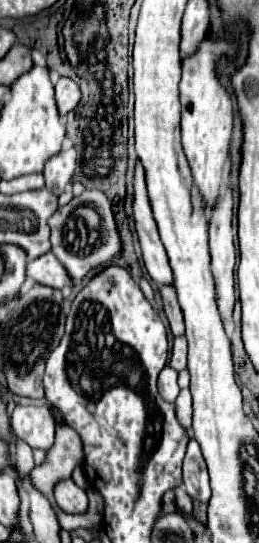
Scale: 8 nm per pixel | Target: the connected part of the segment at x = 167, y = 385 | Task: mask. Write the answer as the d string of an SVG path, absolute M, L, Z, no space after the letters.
M169 365L163 367L161 375L159 375L159 393L163 395L163 399L167 401L175 401L179 395L179 385L177 385L177 371Z

